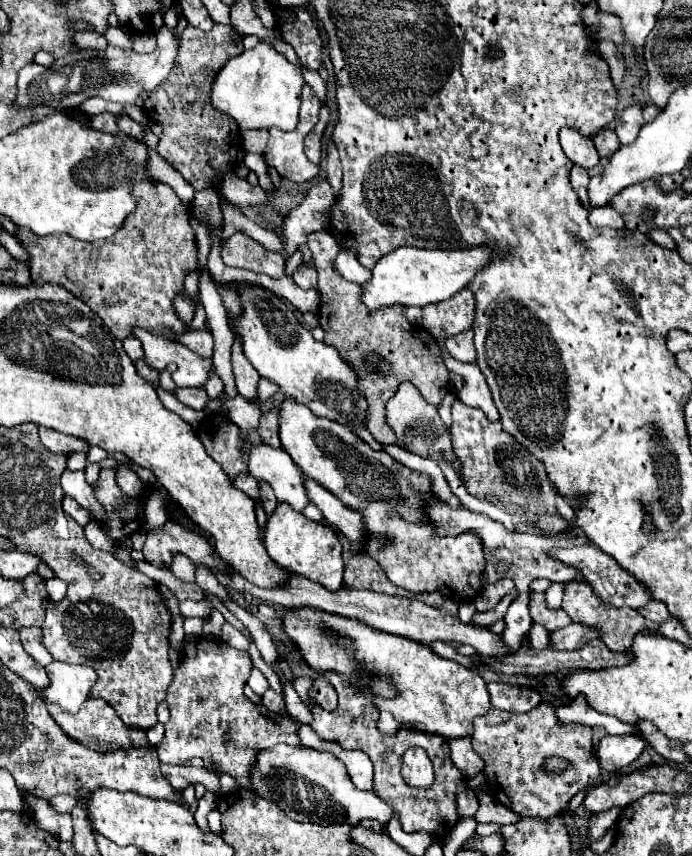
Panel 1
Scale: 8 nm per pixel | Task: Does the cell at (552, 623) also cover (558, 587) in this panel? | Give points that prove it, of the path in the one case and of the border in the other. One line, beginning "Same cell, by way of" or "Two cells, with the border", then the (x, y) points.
Two cells, with the border (545, 593), (546, 600), (550, 608), (561, 608)

